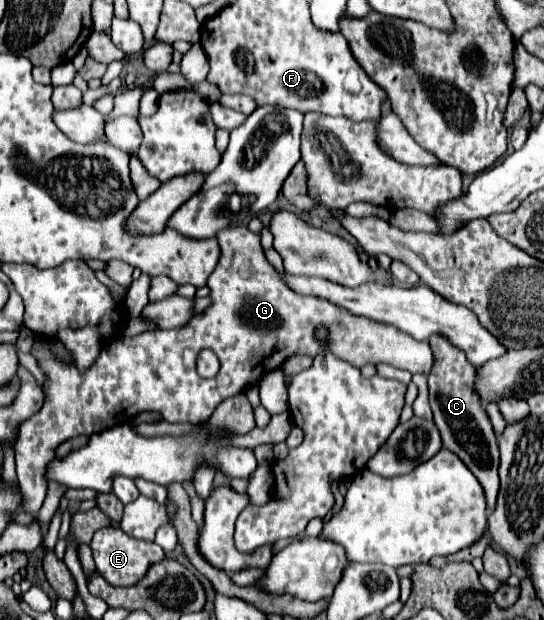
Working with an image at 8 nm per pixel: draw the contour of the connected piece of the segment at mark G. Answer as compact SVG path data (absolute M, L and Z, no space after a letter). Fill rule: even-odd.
M230 225L218 231L216 235L220 249L222 249L222 259L218 261L218 267L214 273L208 277L208 287L210 287L210 297L212 305L204 311L192 317L184 329L170 329L170 331L146 331L136 337L120 337L106 345L100 353L100 357L94 361L92 369L88 371L78 371L76 363L66 363L58 359L46 341L36 341L32 347L32 355L36 357L38 367L46 375L44 381L44 405L42 409L32 415L24 425L20 427L18 441L16 441L16 471L18 471L18 485L22 491L22 501L24 501L24 511L26 513L38 513L42 507L42 501L46 497L46 467L56 455L56 447L76 435L92 435L100 433L104 429L116 427L122 421L132 419L134 415L142 411L156 411L164 417L168 423L200 423L210 419L214 413L214 407L218 407L226 397L232 397L256 381L262 379L264 373L280 369L282 361L292 357L294 353L304 353L304 355L316 355L324 345L320 345L314 337L316 325L328 325L330 327L330 349L336 353L336 357L352 363L352 365L366 365L366 363L388 363L398 369L406 369L410 373L424 373L428 375L432 369L432 349L426 341L416 341L406 333L400 333L392 325L384 323L374 323L374 321L364 321L364 317L356 317L346 313L346 309L340 309L324 299L316 297L300 297L298 293L292 293L278 277L276 269L268 259L264 257L262 245L260 245L260 235L252 233L246 225ZM202 349L210 349L216 353L220 359L220 371L212 379L204 379L196 373L196 359Z

